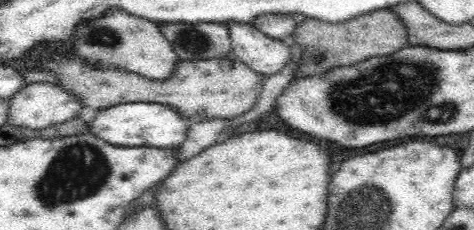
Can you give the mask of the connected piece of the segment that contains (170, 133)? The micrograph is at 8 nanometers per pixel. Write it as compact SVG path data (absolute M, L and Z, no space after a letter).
M138 102L98 110L94 118L86 123L86 131L113 146L171 148L184 143L188 126L187 119L181 118L171 107Z

